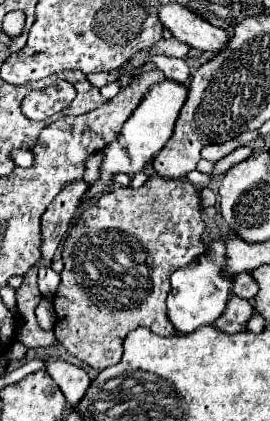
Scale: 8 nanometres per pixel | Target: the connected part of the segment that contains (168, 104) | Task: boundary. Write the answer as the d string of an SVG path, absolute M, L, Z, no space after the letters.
M164 80L162 84L154 84L150 88L150 92L146 94L146 98L142 100L142 104L134 110L134 114L130 116L130 120L126 120L126 124L122 126L122 132L118 134L118 138L108 144L102 152L104 152L104 162L102 162L102 178L100 182L96 182L84 196L84 200L96 196L98 192L104 190L106 184L112 182L112 174L114 172L126 172L126 174L136 174L140 172L168 142L168 138L172 136L174 130L174 122L176 116L182 108L182 104L186 102L186 86L184 84L176 84L172 80Z

